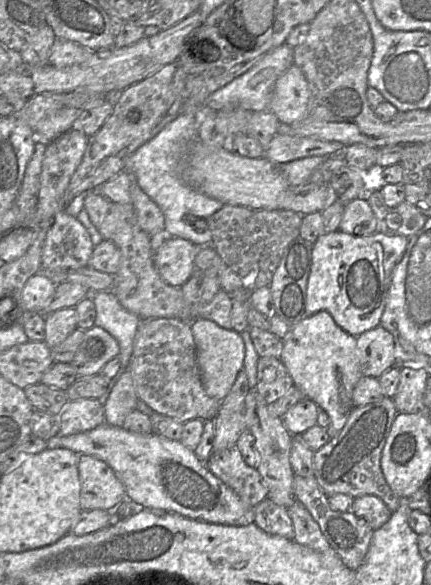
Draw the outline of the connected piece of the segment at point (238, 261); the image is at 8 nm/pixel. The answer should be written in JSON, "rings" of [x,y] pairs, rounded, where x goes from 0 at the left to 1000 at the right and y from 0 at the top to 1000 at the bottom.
{"rings":[[[522,349],[478,378],[492,398],[490,421],[545,467],[578,479],[603,462],[638,463],[668,419],[696,403],[703,369],[673,359],[589,359]]]}

